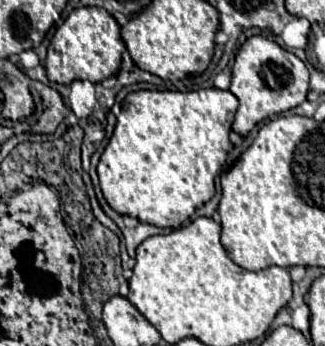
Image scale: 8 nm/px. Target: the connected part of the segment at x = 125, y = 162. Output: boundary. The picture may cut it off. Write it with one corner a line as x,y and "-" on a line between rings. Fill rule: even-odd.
198,89
198,91
132,91
122,101
122,113
118,115
110,143
106,145
100,163
98,179
100,189
108,205
120,215
130,215
142,223
150,223
162,229
178,229
188,217
214,195
214,179
226,155
230,151
228,133
232,129
238,99
230,91
222,89

